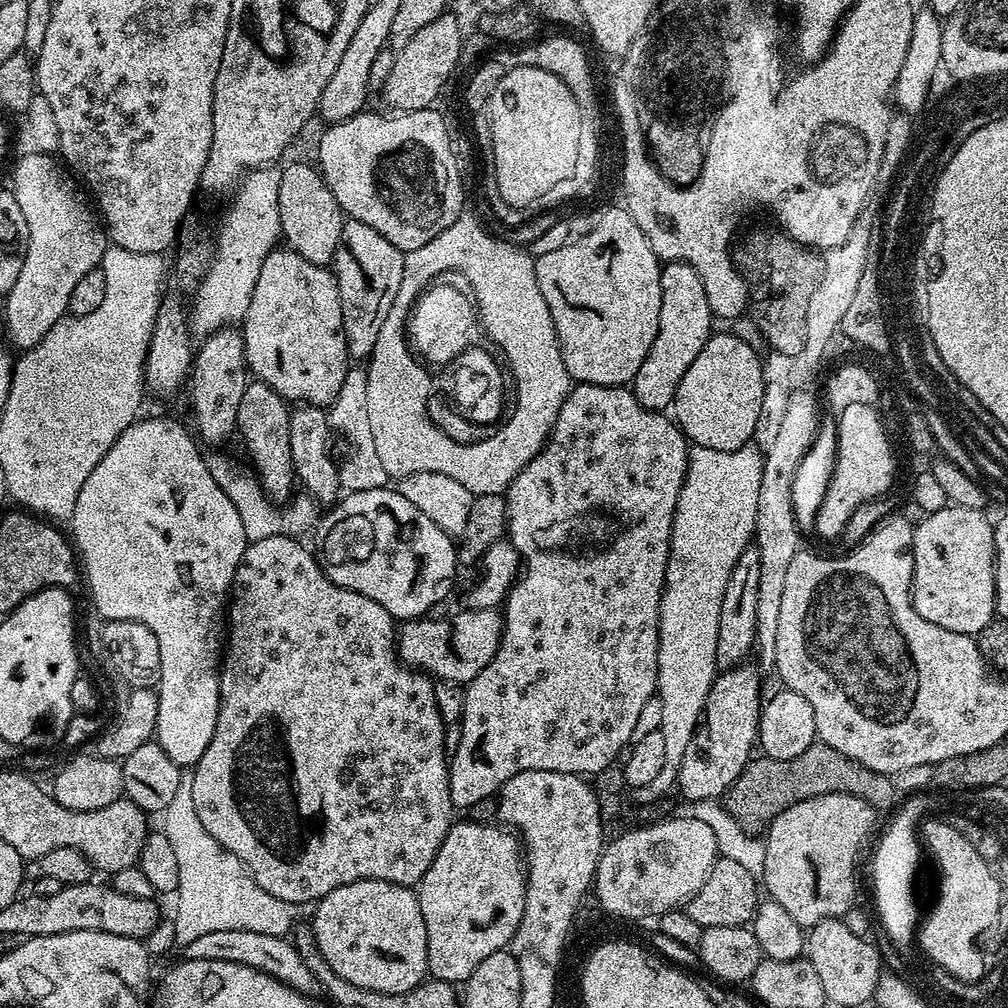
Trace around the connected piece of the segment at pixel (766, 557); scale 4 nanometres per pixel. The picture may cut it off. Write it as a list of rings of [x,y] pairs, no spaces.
[[[793,391],[786,402],[786,415],[778,430],[778,438],[774,446],[764,453],[764,469],[762,470],[762,487],[758,490],[758,518],[754,546],[760,555],[762,566],[758,582],[758,618],[756,619],[756,642],[754,656],[759,667],[772,670],[776,667],[778,654],[778,617],[782,606],[782,593],[786,587],[786,573],[790,562],[794,562],[794,554],[801,551],[800,537],[802,531],[796,524],[794,503],[791,502],[791,491],[794,488],[794,476],[798,472],[799,463],[806,457],[816,438],[820,427],[821,413],[816,413],[816,400],[808,392]]]

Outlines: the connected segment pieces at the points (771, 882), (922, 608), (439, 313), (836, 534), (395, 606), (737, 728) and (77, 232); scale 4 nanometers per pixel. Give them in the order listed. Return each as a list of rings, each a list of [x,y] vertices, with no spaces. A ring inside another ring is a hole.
[[[822,794],[818,798],[806,798],[802,802],[794,802],[794,806],[790,806],[786,810],[782,810],[782,814],[778,814],[772,819],[771,824],[766,829],[766,835],[763,837],[765,846],[765,864],[762,884],[768,887],[767,895],[771,899],[778,902],[778,906],[782,906],[790,913],[790,918],[794,918],[794,922],[798,922],[800,927],[807,930],[813,924],[822,922],[823,920],[835,920],[843,918],[857,903],[856,900],[856,859],[860,856],[860,847],[864,844],[864,839],[872,832],[872,827],[876,824],[877,809],[870,807],[865,800],[850,794]]]
[[[949,506],[931,512],[931,520],[928,524],[923,524],[917,532],[912,534],[912,557],[914,558],[914,574],[912,575],[912,605],[922,618],[934,622],[934,626],[942,626],[946,630],[954,630],[958,634],[966,634],[975,637],[992,619],[996,616],[996,533],[994,531],[993,521],[987,520],[985,513],[978,509],[966,509],[955,506]]]
[[[440,268],[440,272],[432,272],[432,276],[416,288],[412,300],[408,300],[408,308],[404,308],[404,320],[400,320],[400,340],[404,340],[408,360],[424,372],[424,420],[428,420],[444,440],[452,440],[452,444],[460,444],[460,448],[476,448],[476,444],[488,444],[488,440],[500,436],[500,432],[512,424],[516,412],[520,412],[520,376],[516,376],[516,364],[512,364],[508,348],[492,336],[492,328],[488,328],[488,319],[484,316],[484,304],[480,304],[480,292],[476,292],[476,284],[472,284],[464,268]],[[464,352],[484,352],[484,356],[496,364],[496,372],[500,372],[500,404],[496,404],[496,416],[488,416],[488,420],[472,420],[472,416],[460,408],[456,392],[448,388],[448,384],[452,384],[452,364],[456,364]]]
[[[869,405],[846,406],[838,413],[836,464],[829,480],[821,506],[818,508],[815,534],[824,540],[836,540],[843,534],[858,506],[883,497],[888,492],[890,457],[888,456],[889,432],[882,430],[879,414]]]
[[[387,486],[385,488],[374,490],[363,490],[362,493],[349,492],[329,512],[332,513],[330,513],[324,520],[324,537],[320,540],[318,559],[321,568],[323,568],[325,574],[330,578],[330,582],[334,582],[346,590],[354,590],[366,598],[374,598],[374,602],[378,602],[378,606],[385,608],[393,618],[400,622],[427,617],[429,613],[431,613],[428,611],[430,611],[435,604],[440,604],[447,598],[448,591],[452,588],[452,579],[456,576],[456,568],[458,569],[457,545],[454,543],[451,535],[448,535],[440,529],[438,525],[435,525],[430,518],[426,518],[426,516],[422,514],[413,503],[404,498],[395,487]]]
[[[741,662],[734,668],[723,669],[712,684],[708,701],[704,703],[704,714],[700,718],[700,723],[696,725],[696,733],[686,750],[686,758],[682,758],[678,792],[685,796],[685,801],[715,800],[723,797],[728,787],[738,778],[738,774],[742,774],[748,761],[753,759],[760,731],[760,709],[762,707],[760,675],[762,672],[755,663],[752,663],[753,665],[748,663]]]
[[[28,150],[12,172],[10,191],[16,196],[28,227],[22,271],[3,301],[4,320],[8,323],[6,336],[17,349],[35,346],[50,326],[65,316],[74,286],[78,286],[79,280],[90,274],[90,270],[101,267],[104,252],[110,247],[93,205],[80,197],[75,183],[61,161],[43,150]]]

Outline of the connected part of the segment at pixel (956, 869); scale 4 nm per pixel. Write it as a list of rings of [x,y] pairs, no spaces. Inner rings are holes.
[[[947,819],[923,821],[922,840],[926,852],[936,859],[940,871],[940,897],[918,928],[918,944],[925,956],[953,978],[975,984],[985,976],[986,964],[976,939],[991,929],[1000,915],[1002,889],[1000,880],[982,854]]]

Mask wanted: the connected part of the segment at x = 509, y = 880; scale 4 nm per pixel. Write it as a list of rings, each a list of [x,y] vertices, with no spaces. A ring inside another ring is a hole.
[[[470,818],[449,827],[434,862],[430,862],[430,870],[426,870],[418,885],[422,922],[426,922],[428,976],[431,979],[444,980],[453,986],[463,985],[470,974],[474,974],[478,962],[511,945],[518,922],[522,922],[525,879],[517,841],[507,827],[492,822],[479,824]]]

